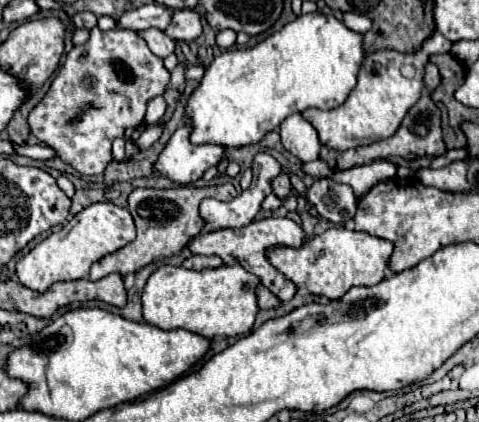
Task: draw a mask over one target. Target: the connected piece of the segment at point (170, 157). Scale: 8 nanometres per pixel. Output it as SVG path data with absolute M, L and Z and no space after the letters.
M188 123L180 125L156 163L156 169L164 177L184 185L198 181L210 167L216 167L226 153L224 145L194 145L190 133L192 127Z

